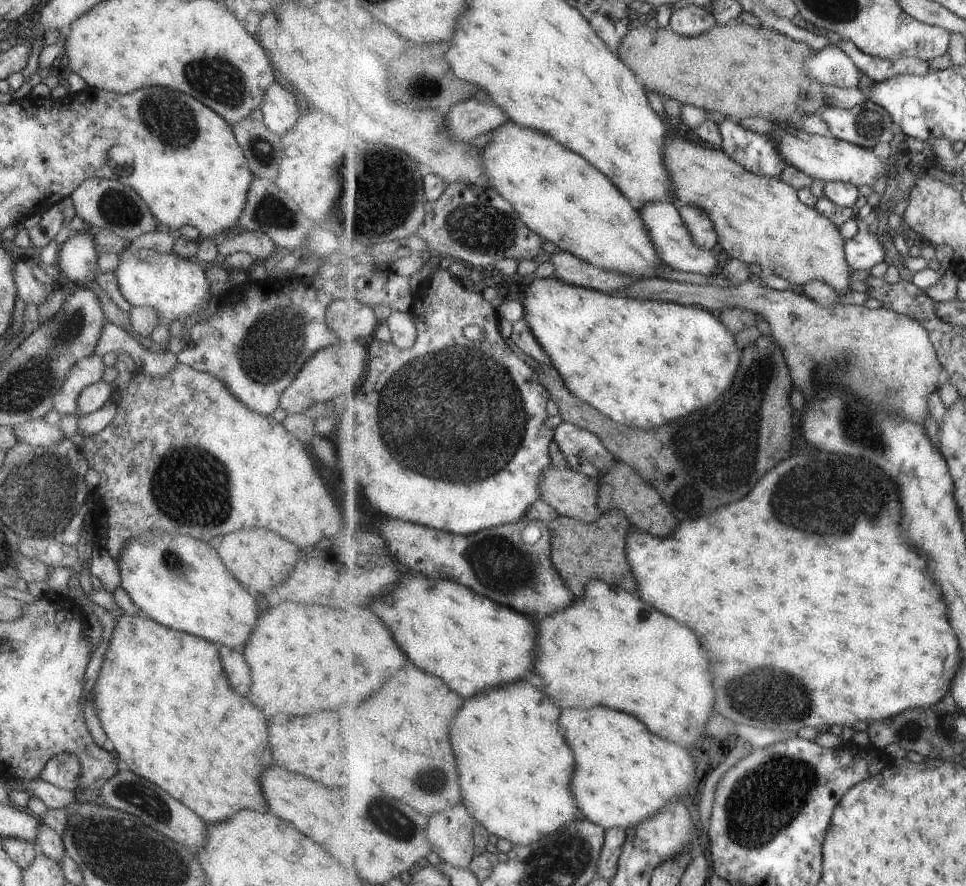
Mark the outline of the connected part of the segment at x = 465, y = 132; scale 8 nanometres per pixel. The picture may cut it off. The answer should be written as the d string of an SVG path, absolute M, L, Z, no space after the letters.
M492 98L486 102L470 99L447 111L447 133L452 141L469 142L508 121L507 112Z

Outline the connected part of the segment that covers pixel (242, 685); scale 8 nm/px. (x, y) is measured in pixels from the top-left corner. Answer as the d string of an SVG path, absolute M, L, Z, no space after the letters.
M221 645L219 655L232 690L238 692L240 696L250 696L251 668L248 668L243 654L238 649Z

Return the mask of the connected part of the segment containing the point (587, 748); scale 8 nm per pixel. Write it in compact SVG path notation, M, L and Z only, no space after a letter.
M598 706L592 710L570 708L564 710L562 728L566 728L566 738L577 754L577 774L573 778L573 793L579 807L592 822L608 829L636 826L653 817L670 803L682 799L686 801L688 792L694 792L694 776L698 772L694 751L682 748L676 742L663 739L653 733L643 720L634 718L628 712L618 712L606 706Z

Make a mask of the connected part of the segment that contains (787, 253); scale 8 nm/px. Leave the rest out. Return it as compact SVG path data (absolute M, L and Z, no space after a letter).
M670 133L670 148L666 148L666 162L673 176L676 204L692 205L706 209L717 224L720 244L731 257L760 264L764 271L774 272L792 284L805 285L813 280L823 280L839 291L850 291L852 265L847 259L848 240L842 236L840 227L815 206L806 204L800 191L781 177L761 176L746 169L724 148L708 148L692 140Z

